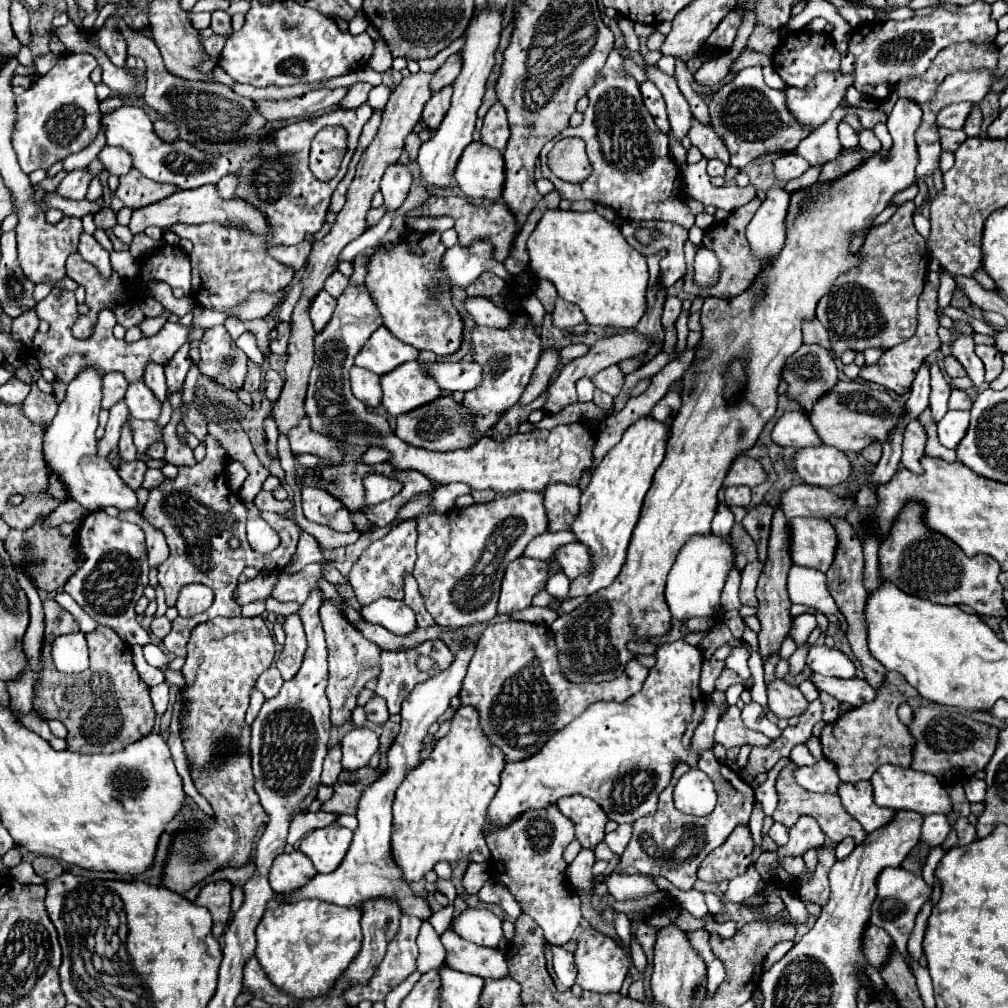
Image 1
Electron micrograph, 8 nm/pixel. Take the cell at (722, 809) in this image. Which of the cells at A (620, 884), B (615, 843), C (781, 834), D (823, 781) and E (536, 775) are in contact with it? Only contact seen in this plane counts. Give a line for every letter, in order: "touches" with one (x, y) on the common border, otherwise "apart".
A: touches (645, 875)
B: touches (629, 840)
C: apart
D: apart
E: touches (663, 790)

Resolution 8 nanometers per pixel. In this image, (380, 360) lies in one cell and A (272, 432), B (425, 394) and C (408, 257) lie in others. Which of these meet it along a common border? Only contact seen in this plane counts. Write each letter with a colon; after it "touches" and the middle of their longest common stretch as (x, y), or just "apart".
A: apart
B: touches (397, 367)
C: touches (399, 339)

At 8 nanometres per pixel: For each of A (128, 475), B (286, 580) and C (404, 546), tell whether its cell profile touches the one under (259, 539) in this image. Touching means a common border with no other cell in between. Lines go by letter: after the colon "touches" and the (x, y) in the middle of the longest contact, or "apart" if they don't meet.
A: apart
B: apart
C: apart

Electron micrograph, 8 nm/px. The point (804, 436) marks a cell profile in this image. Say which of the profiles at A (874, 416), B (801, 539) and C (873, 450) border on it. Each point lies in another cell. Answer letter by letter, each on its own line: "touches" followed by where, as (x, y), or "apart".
A: touches (814, 428)
B: apart
C: apart

